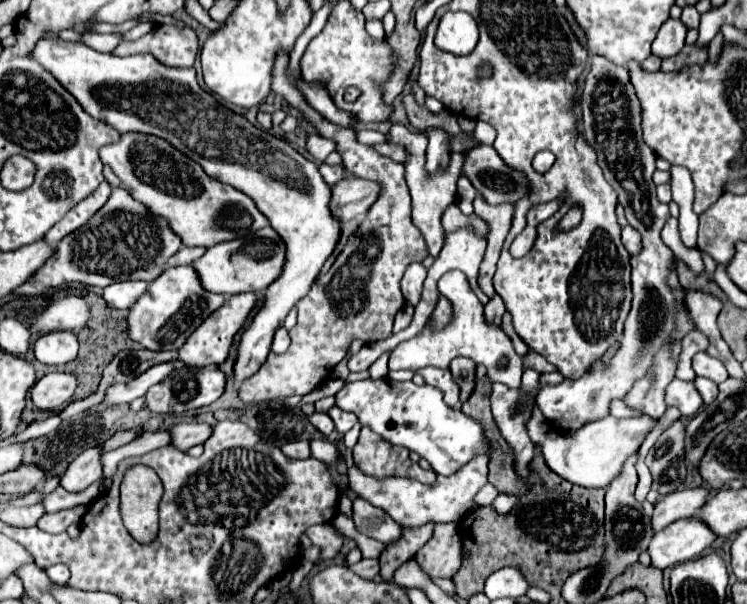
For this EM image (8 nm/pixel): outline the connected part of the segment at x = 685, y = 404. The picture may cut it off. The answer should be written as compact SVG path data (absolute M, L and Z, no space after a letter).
M674 378L666 386L666 404L678 408L684 418L692 418L700 410L702 398L700 398L694 382Z

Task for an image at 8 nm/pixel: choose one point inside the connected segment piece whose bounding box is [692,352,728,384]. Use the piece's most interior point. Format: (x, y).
(705, 366)

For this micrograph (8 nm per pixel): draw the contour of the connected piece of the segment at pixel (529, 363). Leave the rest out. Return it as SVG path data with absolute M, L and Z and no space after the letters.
M528 352L522 356L522 366L538 370L538 372L554 372L554 366L550 366L540 354L534 354L534 352Z

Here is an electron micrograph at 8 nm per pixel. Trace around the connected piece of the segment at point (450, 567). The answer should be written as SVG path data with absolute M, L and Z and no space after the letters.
M454 522L436 524L430 542L416 552L414 560L430 578L452 578L454 570L460 566L460 546L462 538Z

